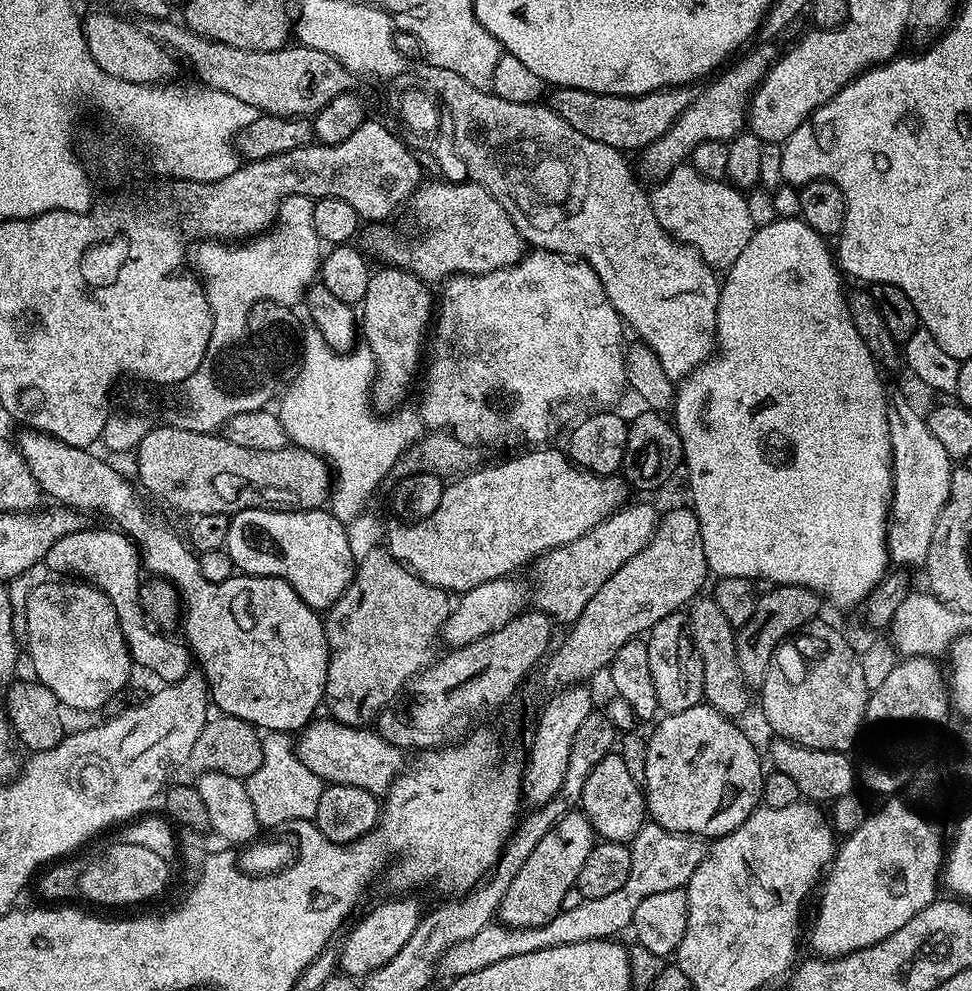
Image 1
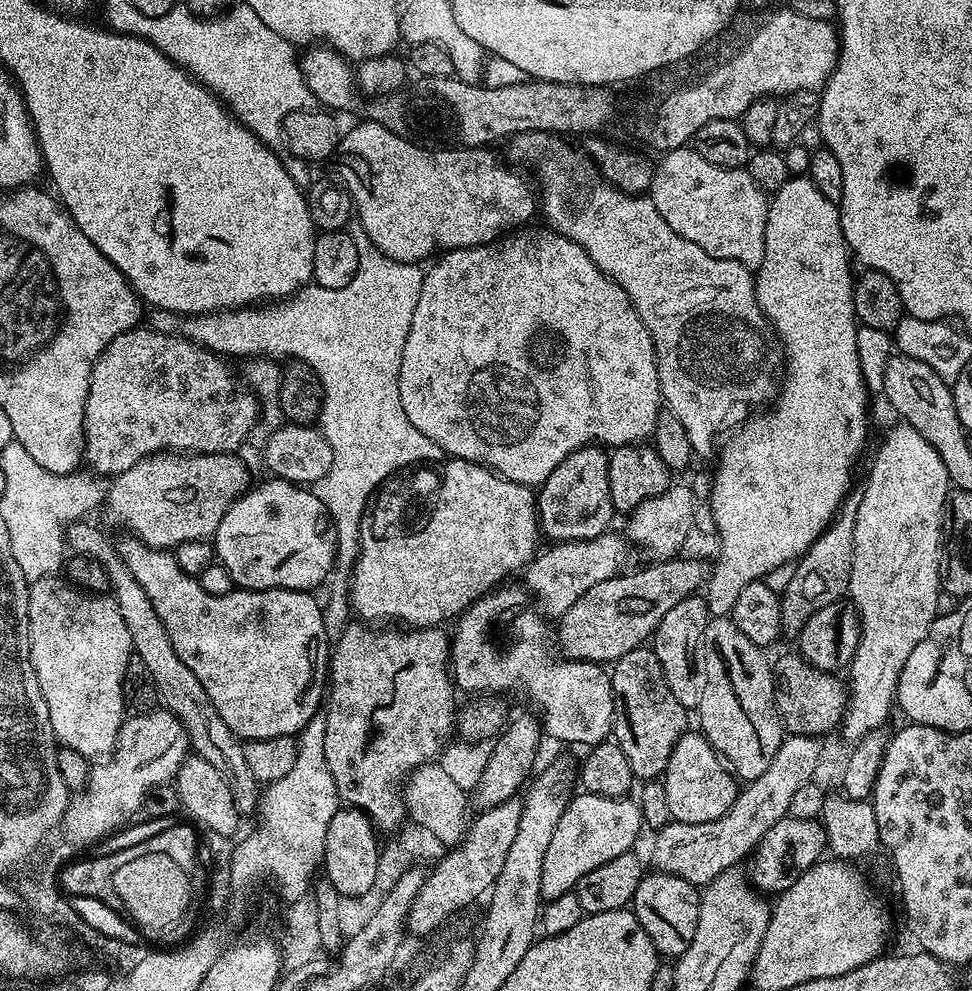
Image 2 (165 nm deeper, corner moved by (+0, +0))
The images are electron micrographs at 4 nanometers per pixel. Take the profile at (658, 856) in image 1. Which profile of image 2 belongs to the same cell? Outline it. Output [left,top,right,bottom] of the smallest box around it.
[652,735,821,886]

